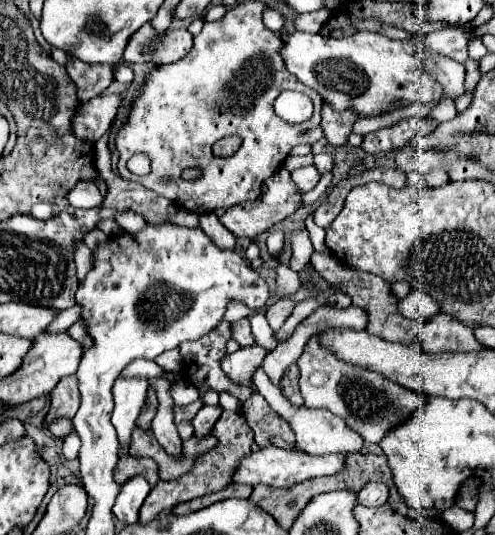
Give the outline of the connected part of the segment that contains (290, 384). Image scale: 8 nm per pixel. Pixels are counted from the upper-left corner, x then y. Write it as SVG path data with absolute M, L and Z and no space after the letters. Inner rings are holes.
M293 363L293 365L285 371L285 375L283 375L283 379L281 379L281 391L283 391L283 395L285 395L295 407L301 407L301 405L303 405L303 399L301 399L299 387L297 387L297 377L299 377L299 369L297 369L297 365Z

